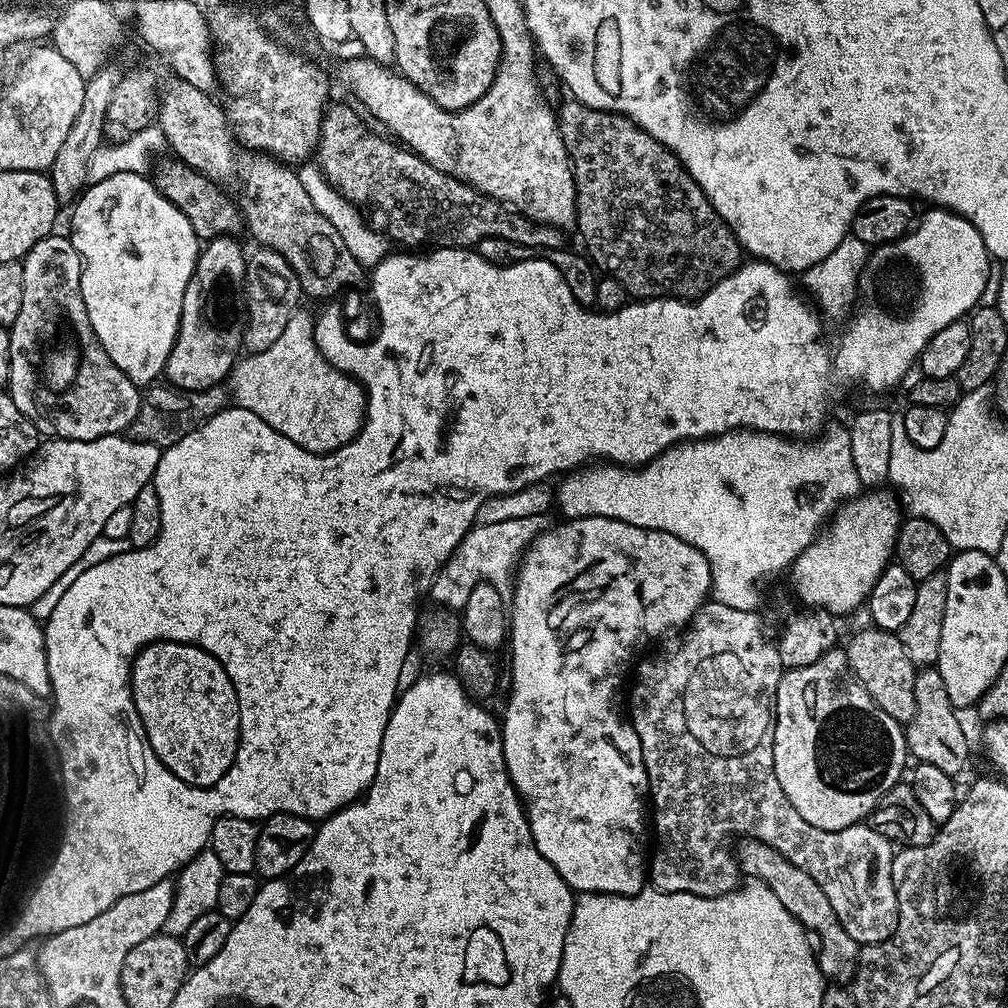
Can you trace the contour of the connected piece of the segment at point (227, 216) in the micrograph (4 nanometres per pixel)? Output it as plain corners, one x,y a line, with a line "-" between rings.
177,158
169,159
161,159
155,165
154,183
157,190
171,204
178,206
178,210
182,210
182,214
186,214
186,222
190,222
190,226
194,226
196,239
207,242
216,240
220,236
232,236
236,234
236,231
241,231
242,217
239,208
236,207
235,199
222,194
222,189
218,185
185,165
183,161

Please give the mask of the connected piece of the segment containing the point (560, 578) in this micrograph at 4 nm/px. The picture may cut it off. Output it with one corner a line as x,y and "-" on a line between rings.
601,516
565,519
560,523
564,524
558,525
557,528
544,528
529,545
515,570
514,587
510,595
512,688
510,687
508,692
508,705
502,710
504,761
512,784
520,795
520,803
528,813
530,834
534,838
534,846
538,846
538,854
542,854
542,858
546,858
546,862
550,862
550,866
554,866
554,870
562,874
562,878
572,887
573,893
633,896
643,892
646,887
646,865
650,860
650,824
646,817
650,812
650,797
646,766
642,762
642,742
638,742
638,734
631,723
624,721
623,724
620,721
620,716
616,713
616,691
624,680
624,667
628,663
631,665
651,640
666,635
671,628
683,629
704,607
712,591
712,571
710,562
706,562
706,558
694,546
690,546
690,542
682,542
682,538
666,534
662,530
646,530
642,526
630,526
630,522
618,522
614,518

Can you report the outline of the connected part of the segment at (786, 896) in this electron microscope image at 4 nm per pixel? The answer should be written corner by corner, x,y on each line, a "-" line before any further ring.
744,838
737,844
740,845
737,848
735,845
734,855
741,873
745,877
763,880
768,884
770,890
778,894
778,902
782,902
782,906
786,906
786,910
790,910
790,914
794,914
796,921
814,937
818,945
816,964
824,975
825,981
851,980
858,971
861,945
857,944
854,938
850,938
842,922
838,922
834,914
834,906
830,906
830,898
826,898
826,890
822,890
822,886
818,886
818,882
814,882
814,878
810,878
806,870
794,866
794,862
790,862
778,850
774,850
761,840

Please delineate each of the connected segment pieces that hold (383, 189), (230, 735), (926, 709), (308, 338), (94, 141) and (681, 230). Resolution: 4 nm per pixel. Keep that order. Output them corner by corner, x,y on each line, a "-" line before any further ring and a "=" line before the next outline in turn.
333,103
331,107
325,111
324,124
320,128
320,142
316,145
316,151
314,153
315,163
318,165
320,172
323,173
324,179
327,180
341,196
346,197
350,203
355,204
357,208
363,210
366,213
366,219
369,225
371,225
375,231
383,232
389,241
395,242
395,240
397,240
400,246
407,246
412,250
420,250
425,246
431,246
432,248
472,248
473,246
479,245
481,240
484,240
488,236
493,236
494,238
506,238
510,244
521,244
533,250
565,247
565,233
561,231
561,229
553,228
551,224
538,224
526,216
521,216
519,212
509,208
508,205
501,204
499,200
495,200
489,196
483,196
482,193
478,190
474,190
469,184
464,184
462,181
456,180
453,176
442,174
442,170
434,170
434,166
427,164
427,162
425,162
422,157
416,155
415,152
410,152
399,143
393,142
391,139
388,139
388,141
384,137
371,132
371,130
360,121
359,116
352,109
347,108
344,104
335,104
336,103
=
160,641
133,657
129,689
145,739
168,772
192,787
216,785
233,765
240,745
237,691
225,667
193,644
=
924,666
917,671
914,682
914,718
906,726
908,750
917,756
919,763
938,766
938,770
946,770
953,778
968,764
968,736
960,725
956,705
950,702
950,694
946,694
946,682
942,682
942,674
934,666
=
298,310
270,350
237,360
230,377
230,396
235,407
250,410
307,452
333,452
349,444
364,427
366,397
360,383
339,372
318,350
313,323
311,315
=
103,66
92,77
84,81
82,110
78,110
78,118
74,118
74,126
70,126
70,134
66,134
61,148
58,149
58,158
54,158
50,169
57,201
75,201
89,183
90,158
94,158
96,151
102,147
102,141
105,139
106,106
110,106
110,98
114,94
114,86
118,86
122,75
121,69
110,67
=
568,98
561,108
558,108
558,127
562,136
562,142
566,146
568,156
572,160
572,173
576,179
576,226
575,231
580,232
584,239
586,255
593,265
601,273
613,276
628,291
632,298
695,298
703,296
712,285
717,284
722,278
726,278
732,272
736,271
742,263
742,249
736,241
736,235
726,226
724,219
714,210
710,198
694,182
694,178
684,169
682,162
670,149
662,146
646,130
642,130
630,118
626,118
617,112
607,112
591,108
581,104
575,98

